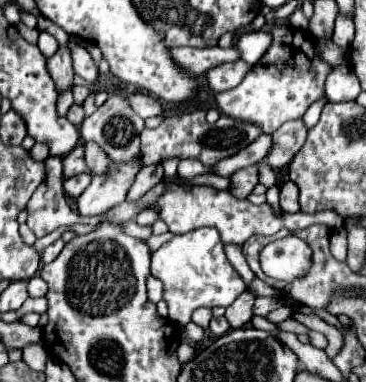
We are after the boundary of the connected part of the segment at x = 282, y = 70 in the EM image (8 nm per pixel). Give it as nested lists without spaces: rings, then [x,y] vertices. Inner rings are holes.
[[[288,21],[274,23],[268,33],[272,35],[272,43],[264,57],[246,73],[238,87],[214,97],[226,117],[256,123],[264,133],[274,133],[282,123],[302,119],[314,101],[326,97],[324,83],[334,67],[322,59],[312,33],[294,29]]]

